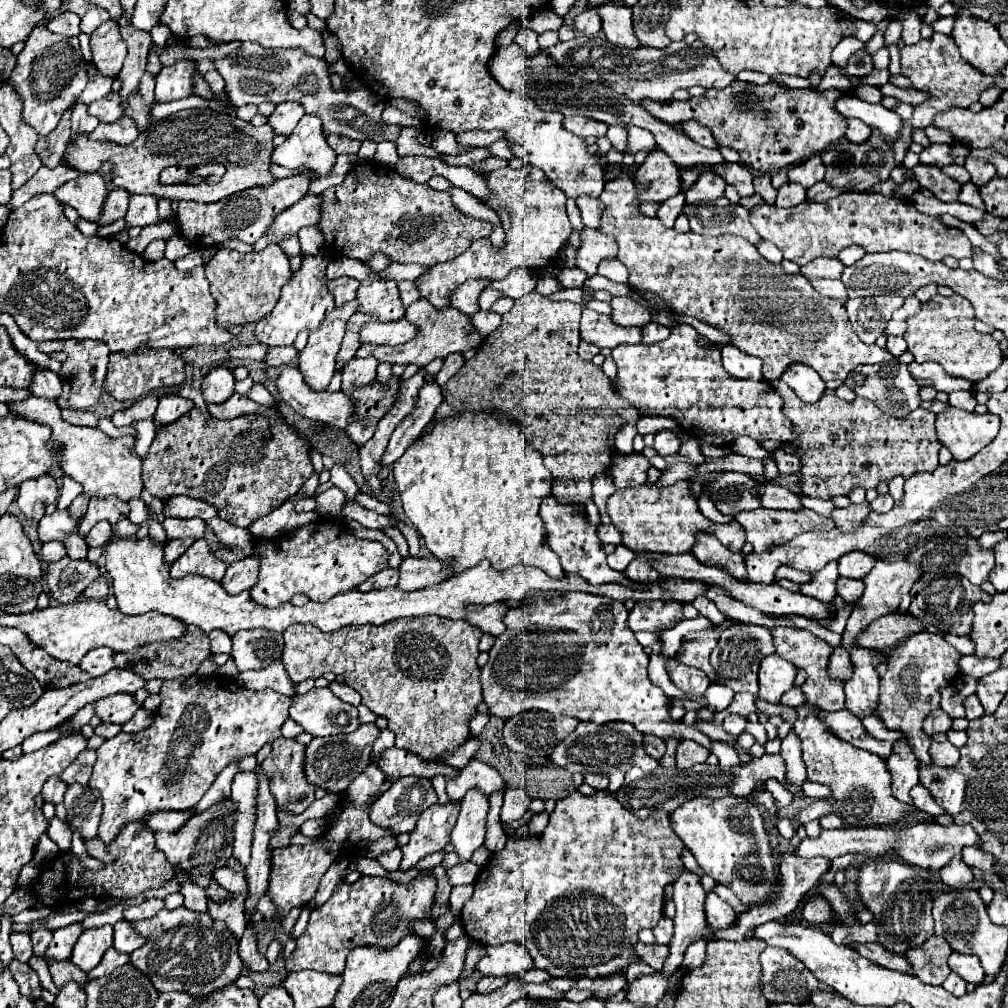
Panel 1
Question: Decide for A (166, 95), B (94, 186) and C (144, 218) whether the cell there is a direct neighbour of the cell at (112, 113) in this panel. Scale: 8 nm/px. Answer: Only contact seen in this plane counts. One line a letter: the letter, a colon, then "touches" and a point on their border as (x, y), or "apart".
A: apart
B: apart
C: apart

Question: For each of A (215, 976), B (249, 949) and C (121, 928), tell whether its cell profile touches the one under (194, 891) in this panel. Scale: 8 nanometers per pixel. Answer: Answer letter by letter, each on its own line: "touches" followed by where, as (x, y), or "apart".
A: touches (194, 910)
B: apart
C: apart

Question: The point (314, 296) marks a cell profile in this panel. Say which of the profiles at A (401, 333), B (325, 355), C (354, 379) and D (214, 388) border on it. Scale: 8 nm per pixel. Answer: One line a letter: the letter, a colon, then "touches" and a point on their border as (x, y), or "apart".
A: apart
B: touches (323, 320)
C: apart
D: apart

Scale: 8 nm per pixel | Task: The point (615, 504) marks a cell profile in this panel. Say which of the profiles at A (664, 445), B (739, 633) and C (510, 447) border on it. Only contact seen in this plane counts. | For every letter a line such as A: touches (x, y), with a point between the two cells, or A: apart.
A: apart
B: apart
C: apart

